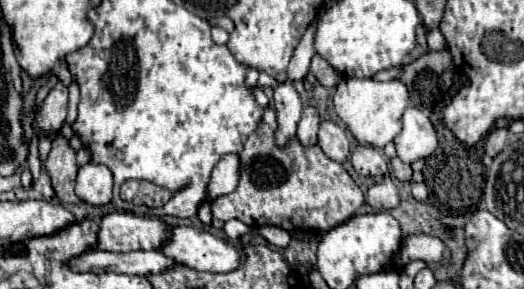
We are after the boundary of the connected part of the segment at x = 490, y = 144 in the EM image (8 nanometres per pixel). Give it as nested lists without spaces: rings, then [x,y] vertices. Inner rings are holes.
[[[497,128],[493,130],[487,140],[485,140],[485,152],[489,156],[497,156],[503,148],[505,148],[505,140],[507,140],[507,130],[505,128]]]

